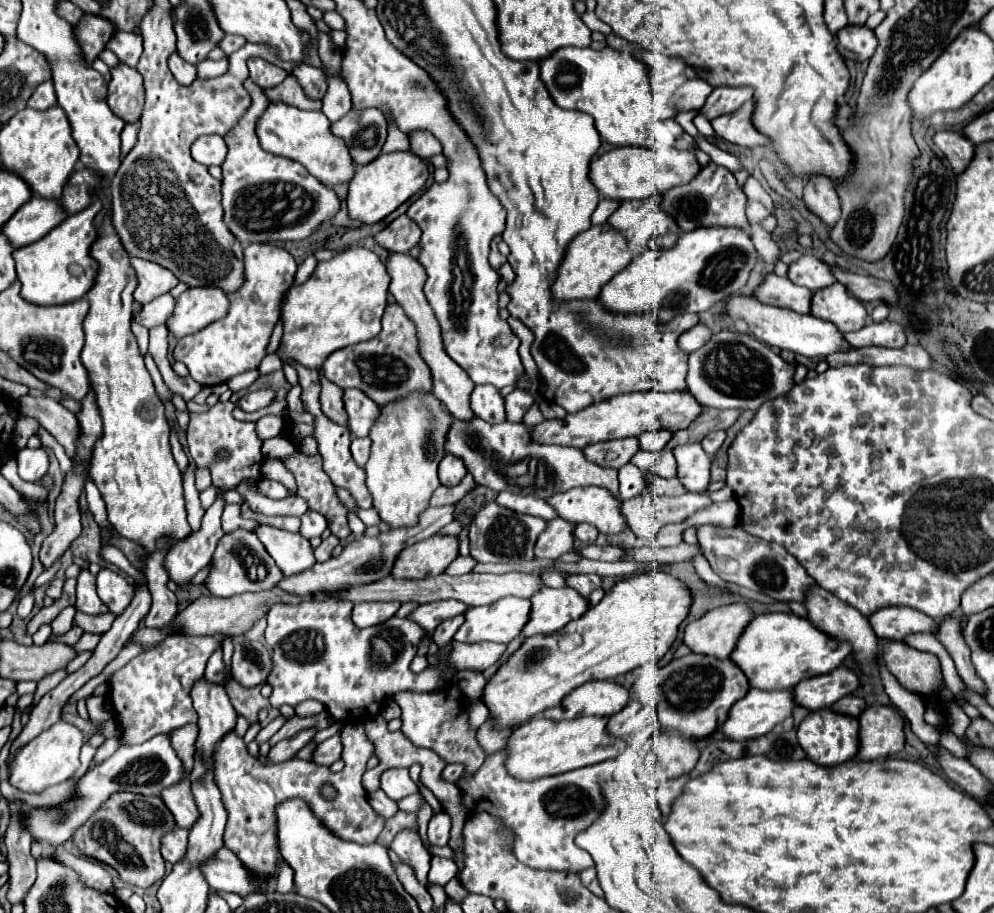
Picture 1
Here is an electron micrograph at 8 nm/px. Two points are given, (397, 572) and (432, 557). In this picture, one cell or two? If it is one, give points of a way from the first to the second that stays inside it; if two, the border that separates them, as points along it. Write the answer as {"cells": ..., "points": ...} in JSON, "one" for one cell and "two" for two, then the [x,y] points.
{"cells":"one","points":[[413,564]]}

